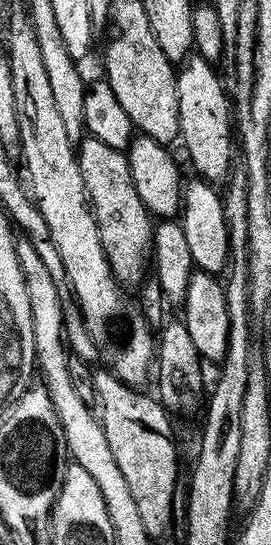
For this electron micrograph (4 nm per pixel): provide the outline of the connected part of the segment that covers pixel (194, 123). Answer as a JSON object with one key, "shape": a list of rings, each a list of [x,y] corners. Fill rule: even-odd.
{"shape":[[[192,56],[179,67],[176,75],[179,141],[184,142],[184,150],[193,168],[201,174],[197,175],[208,184],[220,182],[227,176],[232,166],[232,150],[234,154],[234,114],[230,109],[230,94],[224,91],[212,66],[209,59]]]}

